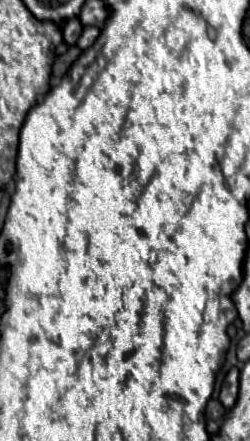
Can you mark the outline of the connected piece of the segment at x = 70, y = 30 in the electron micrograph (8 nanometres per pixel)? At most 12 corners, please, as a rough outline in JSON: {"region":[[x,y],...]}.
{"region":[[78,18],[62,28],[64,42],[74,46],[82,30]]}

